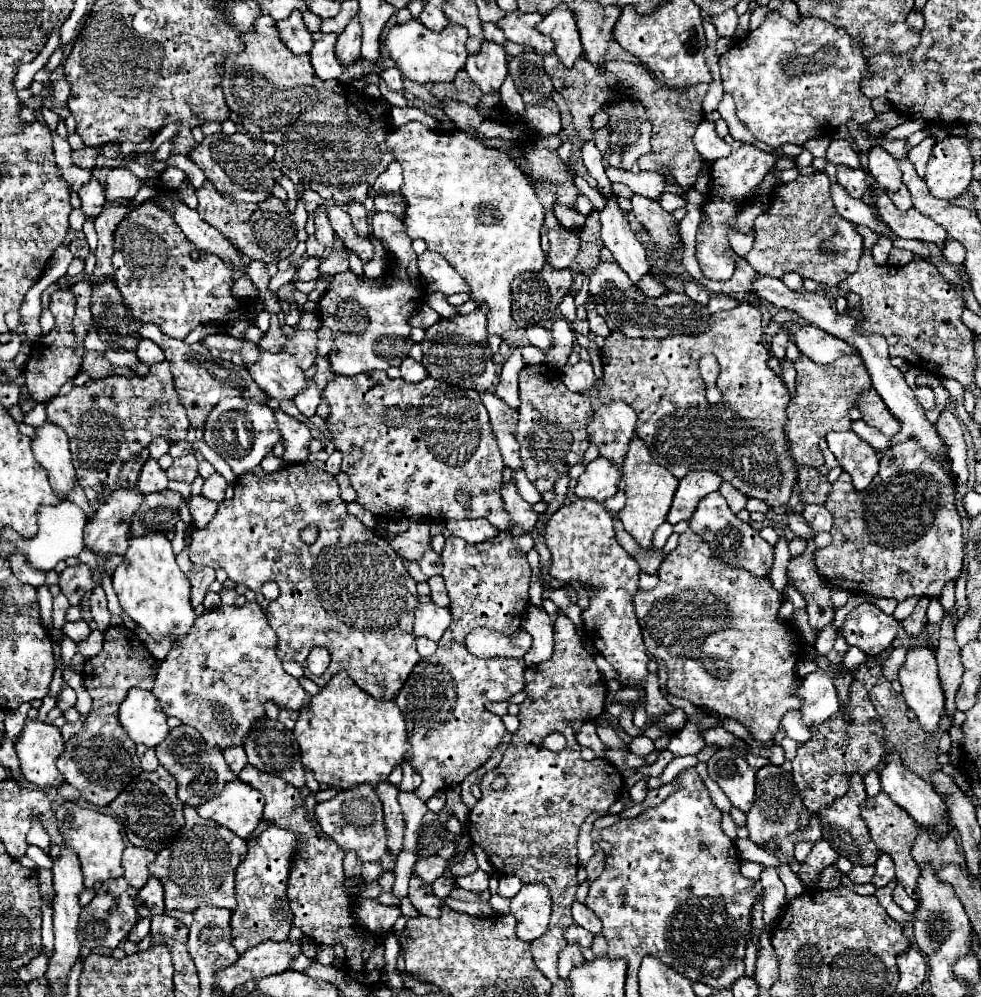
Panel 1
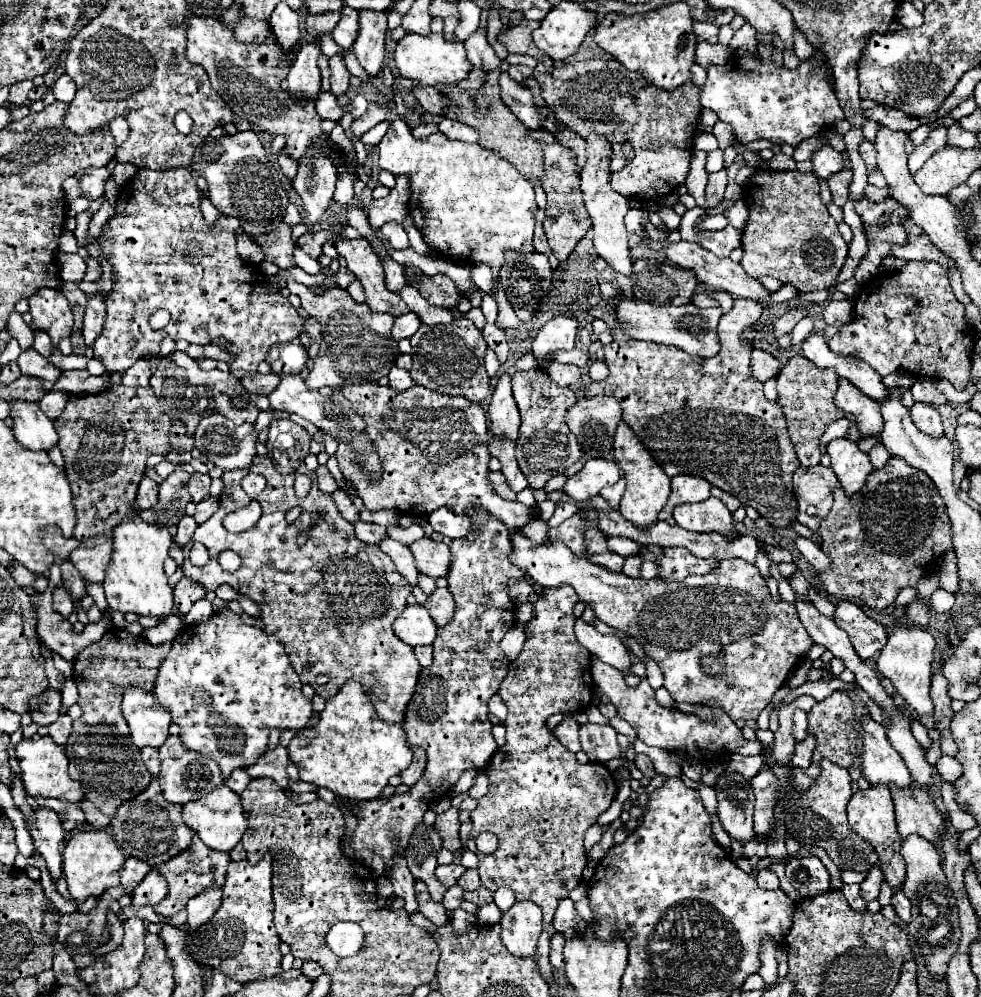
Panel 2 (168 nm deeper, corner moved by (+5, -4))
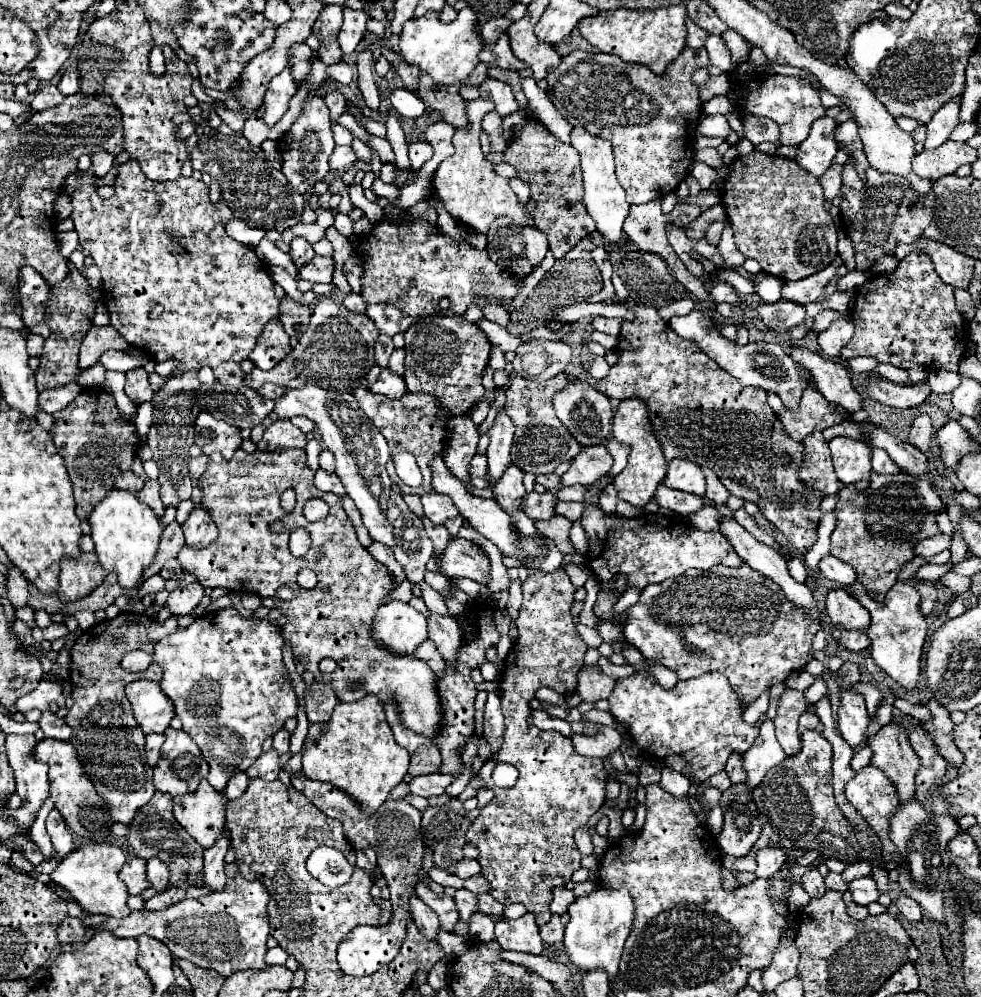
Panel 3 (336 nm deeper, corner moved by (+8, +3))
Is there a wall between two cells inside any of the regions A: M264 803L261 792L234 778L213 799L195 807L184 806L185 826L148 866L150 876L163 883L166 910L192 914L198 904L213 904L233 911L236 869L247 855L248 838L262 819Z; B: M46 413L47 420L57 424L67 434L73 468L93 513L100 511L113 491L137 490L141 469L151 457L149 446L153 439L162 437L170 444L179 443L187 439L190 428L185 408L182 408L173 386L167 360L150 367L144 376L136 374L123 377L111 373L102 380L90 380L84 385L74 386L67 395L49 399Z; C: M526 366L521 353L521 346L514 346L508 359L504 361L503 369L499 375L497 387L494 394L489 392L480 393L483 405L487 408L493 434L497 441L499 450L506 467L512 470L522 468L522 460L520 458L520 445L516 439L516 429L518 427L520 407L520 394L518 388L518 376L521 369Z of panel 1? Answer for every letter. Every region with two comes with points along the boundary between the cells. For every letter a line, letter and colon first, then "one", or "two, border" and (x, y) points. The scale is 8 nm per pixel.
A: two, border (195, 807), (196, 812), (200, 816), (210, 818), (247, 840)
B: one
C: two, border (493, 394), (508, 406), (517, 410)

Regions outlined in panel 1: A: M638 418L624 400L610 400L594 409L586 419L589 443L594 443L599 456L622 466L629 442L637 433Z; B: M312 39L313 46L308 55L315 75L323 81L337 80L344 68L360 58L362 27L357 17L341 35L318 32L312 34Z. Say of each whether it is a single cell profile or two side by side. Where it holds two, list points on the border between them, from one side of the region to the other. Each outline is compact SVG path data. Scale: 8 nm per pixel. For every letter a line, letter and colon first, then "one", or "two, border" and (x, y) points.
A: one
B: two, border (337, 36), (333, 53), (336, 56), (336, 60), (344, 67)

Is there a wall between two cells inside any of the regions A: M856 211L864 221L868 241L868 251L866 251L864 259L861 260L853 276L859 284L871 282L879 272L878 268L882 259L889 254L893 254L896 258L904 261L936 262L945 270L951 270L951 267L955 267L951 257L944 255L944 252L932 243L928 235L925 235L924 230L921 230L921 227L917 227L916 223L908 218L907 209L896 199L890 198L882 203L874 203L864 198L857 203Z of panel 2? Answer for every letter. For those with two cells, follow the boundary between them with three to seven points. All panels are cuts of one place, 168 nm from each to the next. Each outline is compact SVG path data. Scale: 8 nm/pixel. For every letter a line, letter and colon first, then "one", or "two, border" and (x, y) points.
A: two, border (907, 217), (902, 221), (906, 242), (895, 243), (890, 248), (891, 253)

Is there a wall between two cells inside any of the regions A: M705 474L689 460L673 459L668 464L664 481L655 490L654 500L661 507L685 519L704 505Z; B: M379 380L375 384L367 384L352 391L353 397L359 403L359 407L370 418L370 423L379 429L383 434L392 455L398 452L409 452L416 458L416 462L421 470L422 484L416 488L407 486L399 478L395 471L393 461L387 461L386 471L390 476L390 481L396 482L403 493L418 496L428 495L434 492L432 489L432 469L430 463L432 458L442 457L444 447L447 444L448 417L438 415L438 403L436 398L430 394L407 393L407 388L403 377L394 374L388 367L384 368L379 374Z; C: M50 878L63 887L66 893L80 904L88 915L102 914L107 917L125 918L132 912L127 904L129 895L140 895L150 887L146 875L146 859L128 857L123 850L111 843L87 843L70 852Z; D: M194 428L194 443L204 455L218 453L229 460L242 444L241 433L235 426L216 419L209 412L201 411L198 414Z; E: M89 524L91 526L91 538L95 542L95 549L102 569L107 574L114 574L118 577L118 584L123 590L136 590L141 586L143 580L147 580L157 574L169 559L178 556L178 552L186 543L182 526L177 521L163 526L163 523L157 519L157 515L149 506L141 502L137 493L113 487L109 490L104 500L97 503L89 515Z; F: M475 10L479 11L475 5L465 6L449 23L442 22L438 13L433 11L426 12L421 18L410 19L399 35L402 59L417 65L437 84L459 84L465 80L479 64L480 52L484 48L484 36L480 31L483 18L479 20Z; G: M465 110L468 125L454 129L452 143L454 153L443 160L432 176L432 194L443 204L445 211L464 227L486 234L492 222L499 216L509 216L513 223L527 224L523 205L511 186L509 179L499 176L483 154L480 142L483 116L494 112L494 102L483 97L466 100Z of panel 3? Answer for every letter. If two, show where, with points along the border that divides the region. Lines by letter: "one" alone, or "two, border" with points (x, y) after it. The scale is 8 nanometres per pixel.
A: two, border (663, 483), (674, 489), (703, 497)
B: two, border (364, 386), (370, 391), (381, 393), (393, 399), (399, 398), (406, 393)
C: two, border (127, 858), (117, 875), (130, 893)
D: one
E: two, border (164, 527), (156, 553), (143, 571), (143, 579)
F: one
G: one

